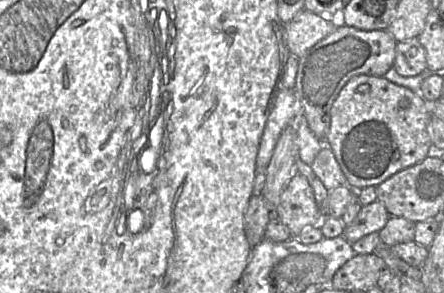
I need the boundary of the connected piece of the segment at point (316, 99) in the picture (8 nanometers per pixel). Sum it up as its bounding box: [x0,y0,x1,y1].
[293,22,397,141]

